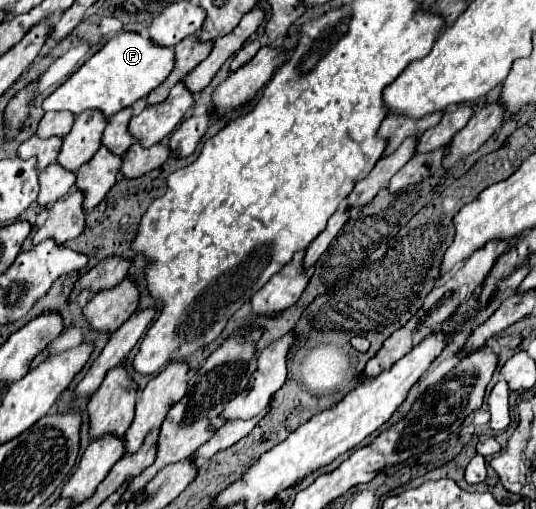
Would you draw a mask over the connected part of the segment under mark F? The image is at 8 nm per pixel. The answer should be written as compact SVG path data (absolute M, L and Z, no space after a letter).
M124 31L114 35L98 53L94 53L66 83L62 83L50 97L44 99L44 111L72 111L82 113L86 109L100 109L106 117L112 117L124 107L130 107L138 99L156 89L174 67L174 49L152 43L148 35L136 31Z

